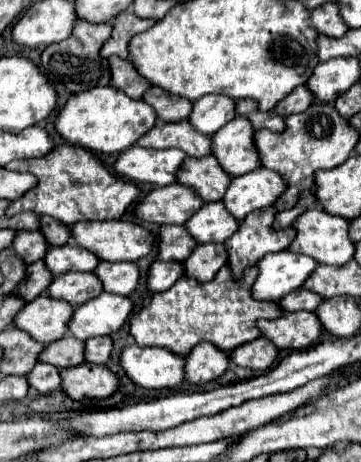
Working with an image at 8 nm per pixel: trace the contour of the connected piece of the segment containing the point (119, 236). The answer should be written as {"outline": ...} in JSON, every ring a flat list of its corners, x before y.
{"outline":[[107,220,107,222,77,222,71,226,73,244,83,250,95,250,95,256,105,262,135,262,147,256,153,248,153,234,133,222]]}

